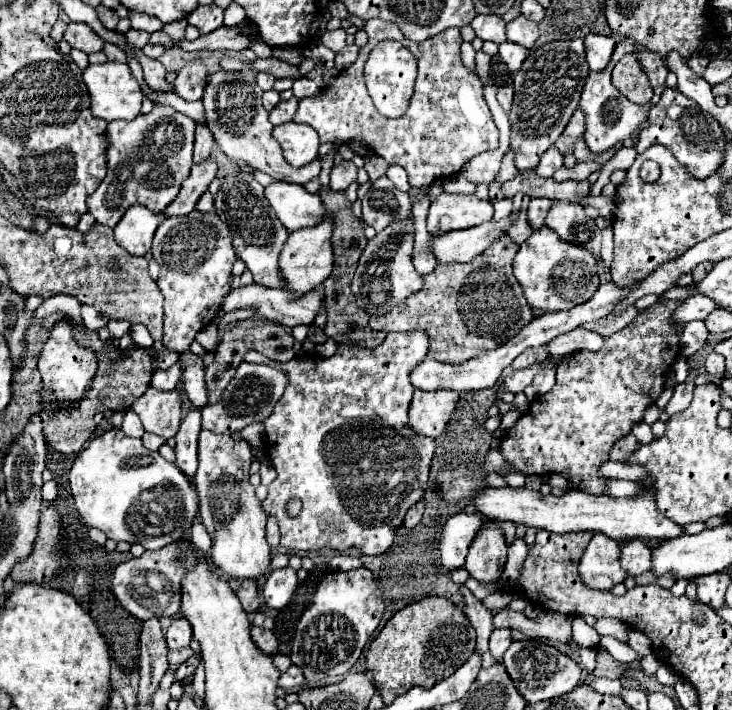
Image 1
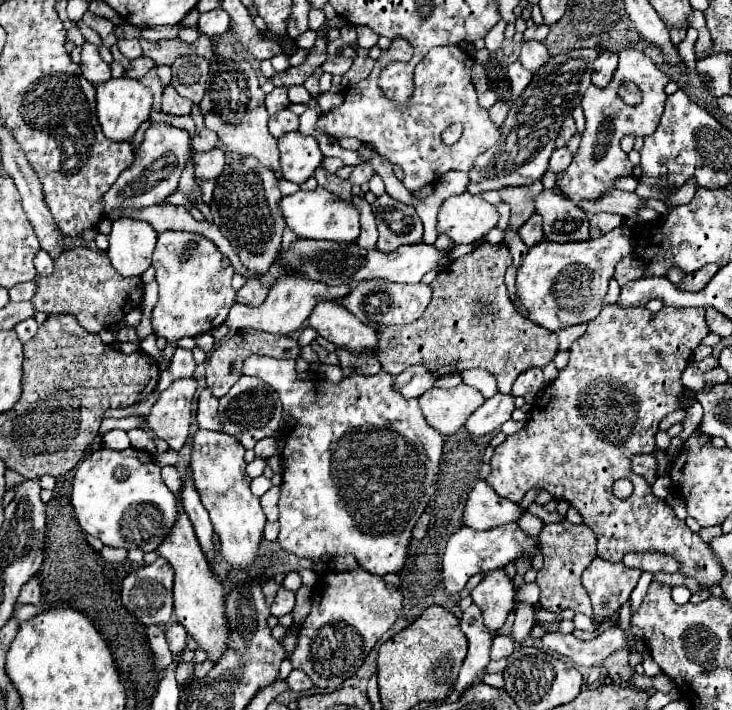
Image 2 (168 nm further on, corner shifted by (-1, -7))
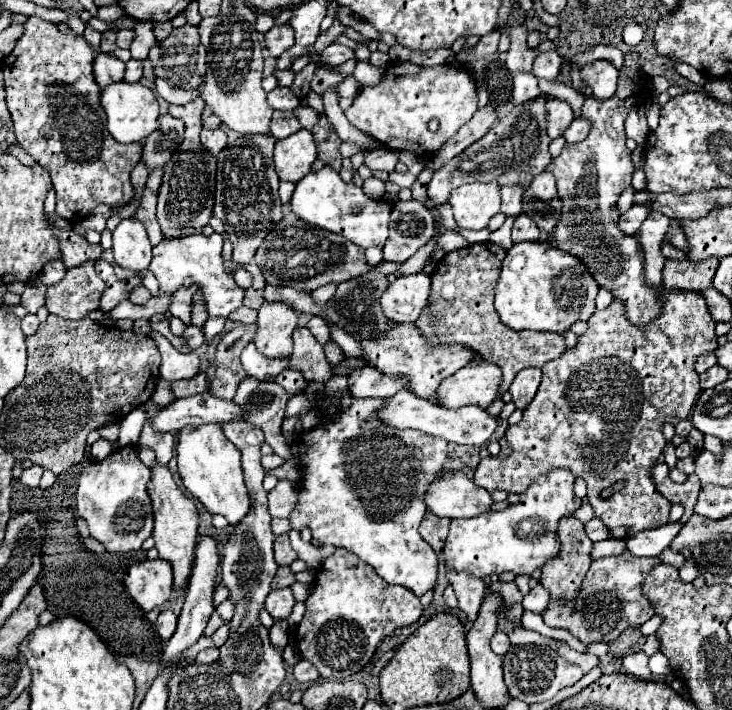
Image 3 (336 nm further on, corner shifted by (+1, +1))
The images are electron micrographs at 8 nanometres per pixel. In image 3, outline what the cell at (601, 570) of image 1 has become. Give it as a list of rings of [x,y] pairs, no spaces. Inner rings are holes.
[[[629,551],[617,557],[611,555],[595,559],[585,575],[581,595],[575,601],[549,601],[547,611],[543,613],[543,621],[549,627],[569,629],[571,635],[585,645],[593,641],[613,641],[627,627],[637,627],[653,617],[653,607],[641,595],[641,585],[651,567],[657,563],[661,563],[661,559],[637,557]]]

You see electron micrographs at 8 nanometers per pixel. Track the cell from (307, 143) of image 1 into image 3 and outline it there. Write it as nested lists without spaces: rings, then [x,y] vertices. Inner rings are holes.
[[[299,129],[297,133],[279,139],[275,143],[275,169],[279,179],[297,183],[309,171],[313,161],[317,159],[317,147],[311,131]]]

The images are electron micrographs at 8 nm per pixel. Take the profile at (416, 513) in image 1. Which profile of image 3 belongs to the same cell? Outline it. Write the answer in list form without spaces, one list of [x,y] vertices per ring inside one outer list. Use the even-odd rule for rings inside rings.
[[[425,513],[423,521],[419,525],[419,533],[435,551],[441,551],[445,537],[447,537],[447,531],[449,531],[449,523],[451,523],[451,519],[447,519],[447,517],[443,519],[433,513]]]

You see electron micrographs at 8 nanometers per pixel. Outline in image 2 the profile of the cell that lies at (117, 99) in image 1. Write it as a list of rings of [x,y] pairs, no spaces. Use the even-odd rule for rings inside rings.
[[[111,79],[107,83],[99,83],[97,87],[97,117],[101,123],[103,133],[111,139],[111,141],[131,141],[131,137],[135,135],[135,131],[139,129],[139,125],[143,121],[149,119],[151,109],[153,109],[153,95],[151,91],[135,79]]]

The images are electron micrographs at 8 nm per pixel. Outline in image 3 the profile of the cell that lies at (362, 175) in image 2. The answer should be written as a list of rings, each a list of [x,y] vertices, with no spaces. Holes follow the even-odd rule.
[[[379,147],[379,149],[375,149],[375,151],[365,153],[365,165],[367,165],[371,171],[379,171],[379,169],[383,169],[383,171],[393,171],[393,169],[395,169],[395,163],[397,163],[397,157],[399,157],[397,151]]]

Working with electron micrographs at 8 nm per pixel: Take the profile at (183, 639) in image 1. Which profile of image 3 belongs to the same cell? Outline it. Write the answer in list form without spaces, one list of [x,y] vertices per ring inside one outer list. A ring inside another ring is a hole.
[[[161,611],[159,619],[157,619],[157,631],[161,635],[161,639],[169,641],[169,637],[175,633],[175,627],[177,627],[177,615],[173,611]]]

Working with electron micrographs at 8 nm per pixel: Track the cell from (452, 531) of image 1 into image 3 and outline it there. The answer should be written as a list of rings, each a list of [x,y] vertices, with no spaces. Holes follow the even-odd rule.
[[[555,469],[545,477],[539,477],[523,495],[517,505],[509,505],[503,511],[483,513],[473,519],[453,519],[449,535],[443,547],[445,567],[453,571],[471,573],[475,577],[489,577],[493,573],[513,571],[515,575],[531,575],[533,569],[541,569],[545,561],[559,553],[557,521],[571,515],[581,501],[573,495],[573,473]]]

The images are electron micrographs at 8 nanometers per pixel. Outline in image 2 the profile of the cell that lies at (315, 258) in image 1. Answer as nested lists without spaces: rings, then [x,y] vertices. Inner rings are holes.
[[[281,273],[275,287],[269,291],[267,301],[261,307],[253,309],[253,307],[235,303],[229,311],[229,317],[227,317],[225,325],[229,329],[249,329],[249,327],[253,327],[253,329],[261,329],[261,331],[267,331],[267,333],[273,333],[273,335],[289,335],[289,333],[303,327],[305,319],[311,315],[313,307],[319,301],[339,299],[339,297],[345,297],[347,293],[351,293],[351,285],[329,287],[329,285],[319,285],[317,281],[315,283],[313,281],[303,281],[303,277],[287,277],[287,273]]]

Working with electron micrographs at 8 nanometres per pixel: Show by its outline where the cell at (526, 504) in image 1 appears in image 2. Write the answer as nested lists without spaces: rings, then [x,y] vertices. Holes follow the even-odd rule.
[[[479,481],[467,497],[463,525],[475,531],[485,531],[517,521],[521,513],[523,511],[515,503],[499,497],[485,481]]]

